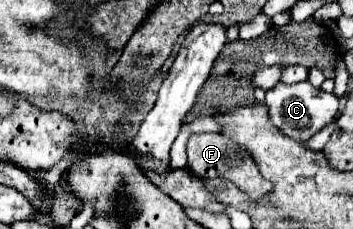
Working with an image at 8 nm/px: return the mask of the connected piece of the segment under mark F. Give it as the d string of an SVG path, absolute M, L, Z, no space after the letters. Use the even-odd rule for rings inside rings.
M210 132L192 134L188 138L186 152L188 152L188 168L200 178L216 178L216 176L226 178L226 180L234 182L242 192L252 196L252 200L260 200L266 194L270 194L270 190L272 190L270 186L264 184L264 178L260 176L258 166L250 158L250 154L246 154L246 150L242 150L242 146L238 146L232 138L226 138L224 134L210 134Z

